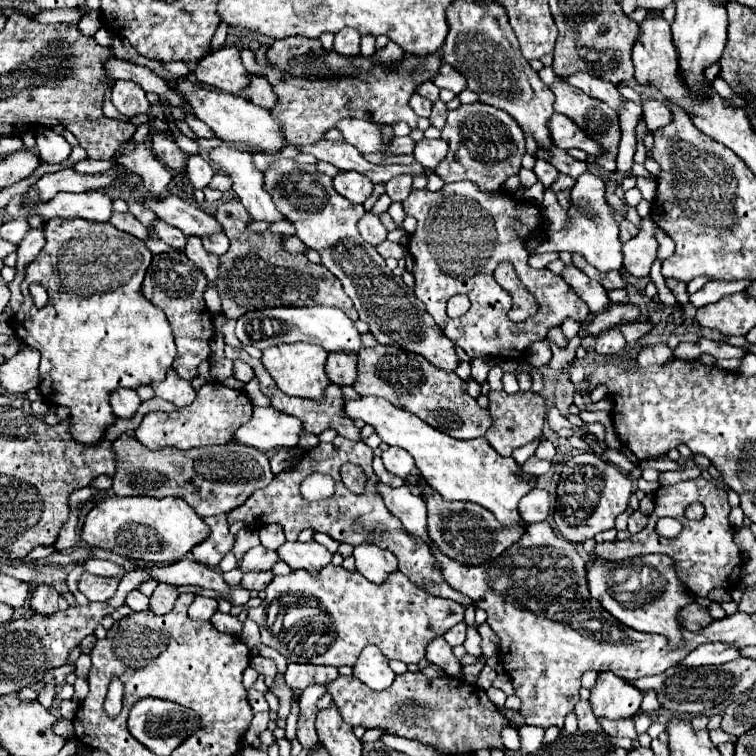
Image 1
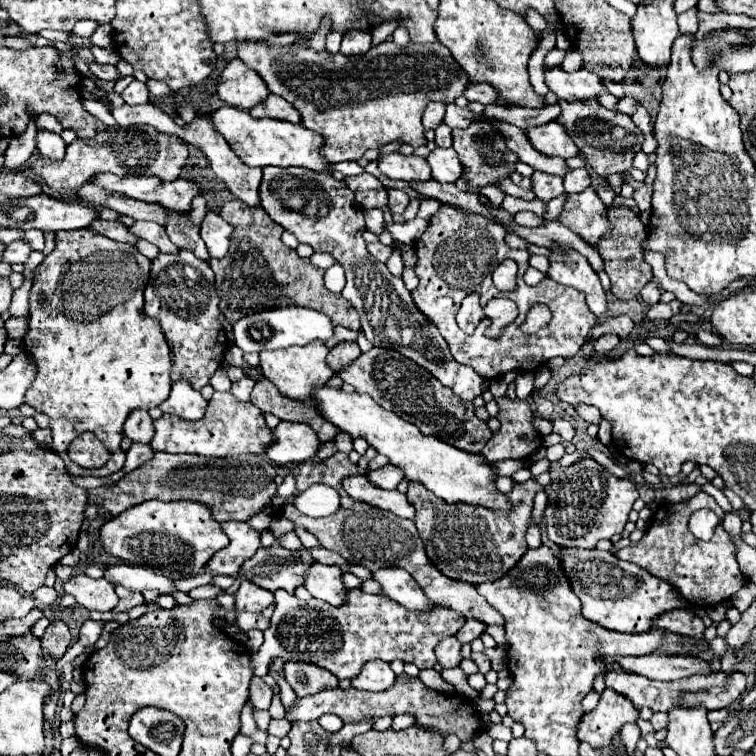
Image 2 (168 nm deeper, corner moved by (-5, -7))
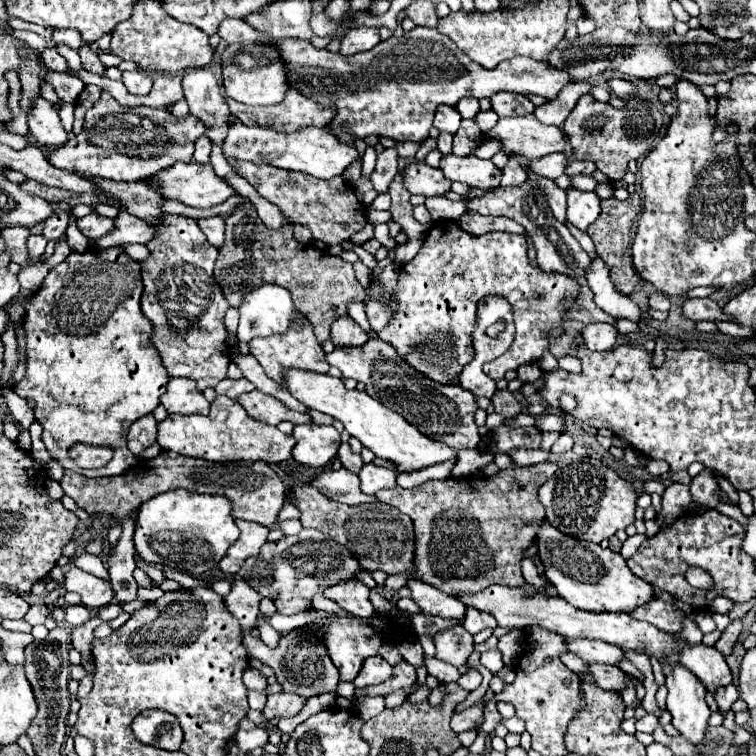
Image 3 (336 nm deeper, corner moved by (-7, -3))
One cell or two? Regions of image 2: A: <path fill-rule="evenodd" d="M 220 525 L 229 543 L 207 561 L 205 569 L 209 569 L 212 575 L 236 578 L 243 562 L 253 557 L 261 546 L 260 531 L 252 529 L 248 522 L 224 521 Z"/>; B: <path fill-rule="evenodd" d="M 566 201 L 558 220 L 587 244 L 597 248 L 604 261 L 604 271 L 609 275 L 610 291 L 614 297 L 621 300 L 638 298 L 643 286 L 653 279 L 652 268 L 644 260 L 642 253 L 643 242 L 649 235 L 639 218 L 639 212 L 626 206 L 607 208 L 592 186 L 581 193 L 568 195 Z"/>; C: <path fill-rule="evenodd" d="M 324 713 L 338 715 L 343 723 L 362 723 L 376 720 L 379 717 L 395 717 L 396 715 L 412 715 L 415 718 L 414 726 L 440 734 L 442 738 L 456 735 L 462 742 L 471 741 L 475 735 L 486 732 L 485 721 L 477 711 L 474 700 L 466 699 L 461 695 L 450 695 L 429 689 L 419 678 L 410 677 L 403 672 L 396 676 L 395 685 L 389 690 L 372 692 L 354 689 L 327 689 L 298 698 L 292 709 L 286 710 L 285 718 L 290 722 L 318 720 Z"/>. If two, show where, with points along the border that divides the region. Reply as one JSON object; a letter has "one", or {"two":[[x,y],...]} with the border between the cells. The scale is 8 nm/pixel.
{"A":"one","B":{"two":[[608,208],[606,216],[612,227],[600,239],[597,247]]},"C":"one"}

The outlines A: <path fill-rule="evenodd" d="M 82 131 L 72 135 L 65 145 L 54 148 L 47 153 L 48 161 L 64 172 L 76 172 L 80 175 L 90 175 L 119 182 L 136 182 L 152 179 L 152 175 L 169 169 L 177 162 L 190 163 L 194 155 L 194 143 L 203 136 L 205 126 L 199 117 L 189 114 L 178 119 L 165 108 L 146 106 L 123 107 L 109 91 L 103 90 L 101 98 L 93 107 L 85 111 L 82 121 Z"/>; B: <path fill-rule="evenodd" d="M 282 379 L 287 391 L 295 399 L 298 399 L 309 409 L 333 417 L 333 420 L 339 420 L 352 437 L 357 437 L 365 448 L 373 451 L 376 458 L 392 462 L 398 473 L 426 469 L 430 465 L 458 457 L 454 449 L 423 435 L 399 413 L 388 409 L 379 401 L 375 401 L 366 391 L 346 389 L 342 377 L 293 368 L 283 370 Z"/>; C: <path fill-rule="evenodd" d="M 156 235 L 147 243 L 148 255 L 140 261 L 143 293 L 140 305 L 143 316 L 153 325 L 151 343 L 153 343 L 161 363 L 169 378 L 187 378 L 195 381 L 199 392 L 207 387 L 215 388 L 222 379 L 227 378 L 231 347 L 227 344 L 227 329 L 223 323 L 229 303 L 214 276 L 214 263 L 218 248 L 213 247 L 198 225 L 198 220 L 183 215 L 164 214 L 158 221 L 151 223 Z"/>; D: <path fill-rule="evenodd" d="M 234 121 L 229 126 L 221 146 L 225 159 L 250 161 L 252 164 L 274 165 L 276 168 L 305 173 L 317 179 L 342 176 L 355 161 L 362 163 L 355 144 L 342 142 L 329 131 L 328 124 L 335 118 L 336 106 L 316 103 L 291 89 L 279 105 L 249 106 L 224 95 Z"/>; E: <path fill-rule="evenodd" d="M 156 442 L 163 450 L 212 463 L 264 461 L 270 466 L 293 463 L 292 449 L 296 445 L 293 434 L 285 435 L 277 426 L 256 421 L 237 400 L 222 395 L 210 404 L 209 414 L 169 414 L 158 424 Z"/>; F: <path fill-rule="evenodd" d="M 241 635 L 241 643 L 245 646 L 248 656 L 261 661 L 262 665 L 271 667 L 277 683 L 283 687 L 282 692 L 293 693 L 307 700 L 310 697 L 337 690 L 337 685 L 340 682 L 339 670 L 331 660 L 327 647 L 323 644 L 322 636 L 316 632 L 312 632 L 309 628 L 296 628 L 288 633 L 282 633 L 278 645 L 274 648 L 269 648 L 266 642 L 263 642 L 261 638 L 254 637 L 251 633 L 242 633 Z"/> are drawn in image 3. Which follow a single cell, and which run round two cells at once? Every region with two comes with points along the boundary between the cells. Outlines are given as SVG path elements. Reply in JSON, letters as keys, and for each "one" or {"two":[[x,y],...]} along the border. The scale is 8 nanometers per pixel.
{"A":"one","B":"one","C":"one","D":{"two":[[234,118],[236,117],[244,124],[270,126],[284,132],[312,126],[327,128]]},"E":"one","F":"one"}

